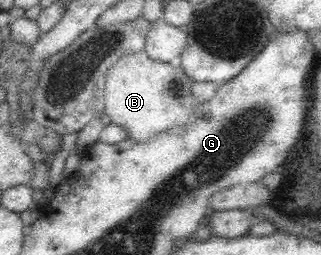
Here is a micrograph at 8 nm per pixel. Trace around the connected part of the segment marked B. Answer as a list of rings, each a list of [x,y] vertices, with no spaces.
[[[145,48],[122,55],[106,72],[104,116],[108,122],[122,125],[131,132],[132,140],[146,140],[161,130],[183,125],[191,117],[196,100],[191,93],[190,79],[178,62],[153,60]]]

